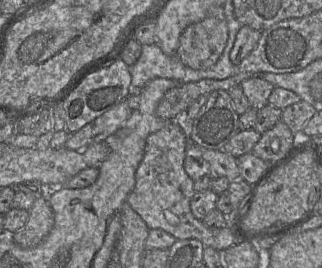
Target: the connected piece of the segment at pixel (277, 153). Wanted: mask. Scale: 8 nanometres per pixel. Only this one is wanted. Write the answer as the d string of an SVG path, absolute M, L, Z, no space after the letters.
M282 121L261 134L252 153L268 162L267 168L272 168L284 161L294 151L293 133Z

